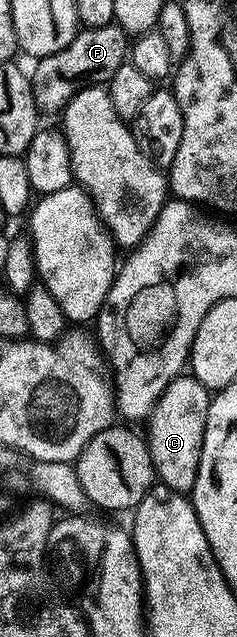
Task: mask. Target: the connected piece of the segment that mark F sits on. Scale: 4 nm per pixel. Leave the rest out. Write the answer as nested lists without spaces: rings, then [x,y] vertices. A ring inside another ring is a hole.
[[[114,22],[102,28],[82,27],[74,36],[72,42],[63,46],[50,56],[40,57],[37,64],[31,68],[33,81],[33,93],[38,109],[42,113],[60,113],[68,104],[69,99],[83,88],[108,85],[109,80],[119,70],[119,66],[127,63],[127,57],[131,52],[131,40],[121,25]]]

